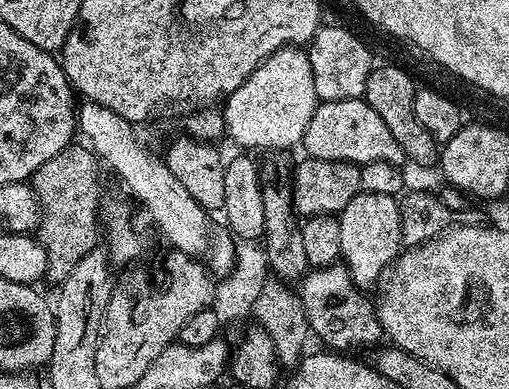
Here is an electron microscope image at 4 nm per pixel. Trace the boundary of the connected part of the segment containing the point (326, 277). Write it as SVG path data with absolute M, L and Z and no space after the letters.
M343 262L309 270L299 282L298 294L305 307L309 332L328 346L325 348L336 353L358 353L354 351L360 351L363 347L375 348L385 338L373 300L368 300L364 296L367 294L356 286Z

